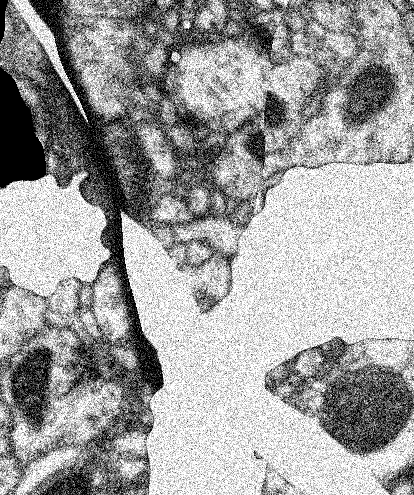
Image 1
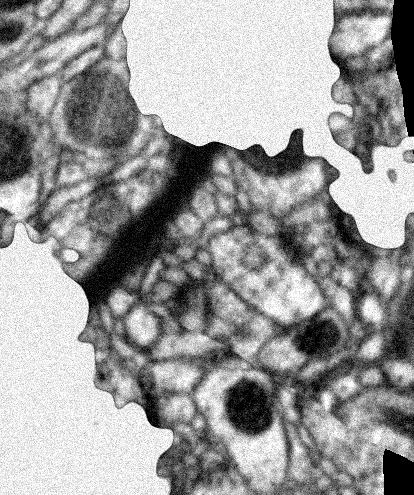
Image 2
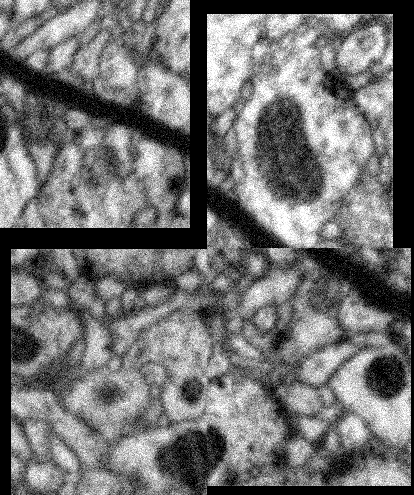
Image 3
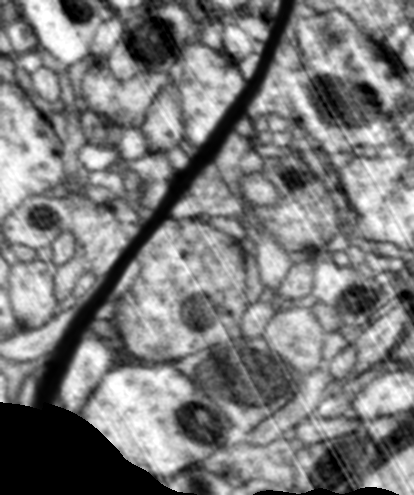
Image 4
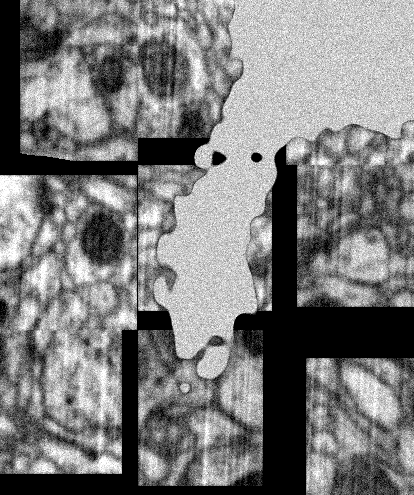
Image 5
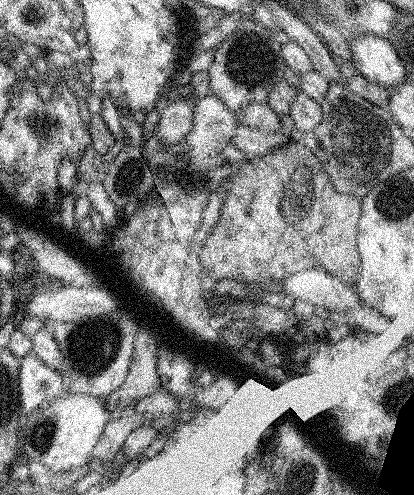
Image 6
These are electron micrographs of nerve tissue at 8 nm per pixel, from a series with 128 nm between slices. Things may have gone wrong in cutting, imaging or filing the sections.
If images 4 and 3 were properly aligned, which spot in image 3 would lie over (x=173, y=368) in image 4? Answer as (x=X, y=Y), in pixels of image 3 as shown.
(x=35, y=181)

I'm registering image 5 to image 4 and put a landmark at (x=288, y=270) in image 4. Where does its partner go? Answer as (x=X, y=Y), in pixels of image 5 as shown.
(x=82, y=305)

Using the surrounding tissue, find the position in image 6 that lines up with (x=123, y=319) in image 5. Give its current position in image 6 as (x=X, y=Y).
(x=279, y=138)

